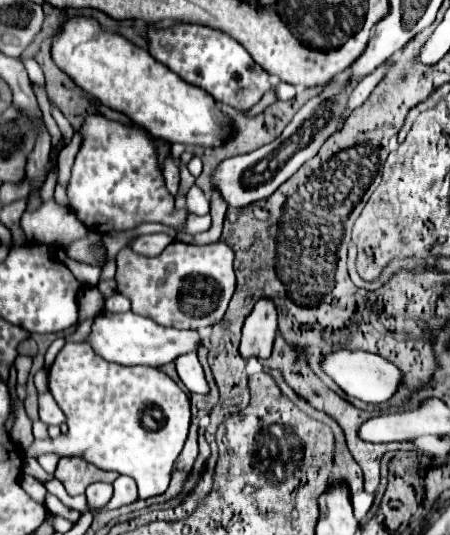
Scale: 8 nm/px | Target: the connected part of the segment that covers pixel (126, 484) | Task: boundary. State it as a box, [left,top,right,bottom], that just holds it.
[105,476,137,510]

